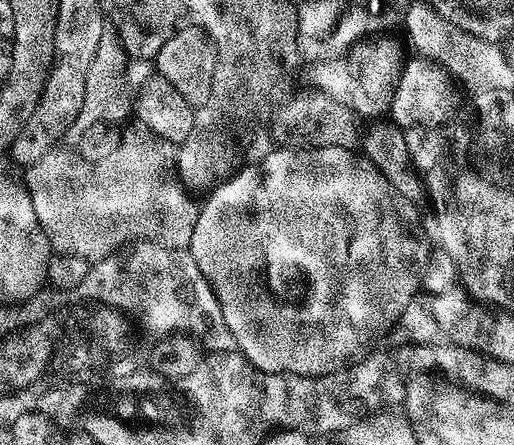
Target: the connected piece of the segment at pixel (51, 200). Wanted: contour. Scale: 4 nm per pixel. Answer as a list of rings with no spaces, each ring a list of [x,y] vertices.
[[[132,125],[129,131],[125,130],[120,137],[118,149],[114,149],[114,153],[106,153],[106,157],[101,159],[86,160],[81,159],[75,150],[67,151],[64,147],[53,146],[44,152],[35,163],[31,164],[28,175],[28,183],[26,182],[26,190],[32,199],[34,217],[40,223],[41,230],[44,231],[45,238],[48,239],[48,246],[53,252],[62,255],[73,255],[74,257],[82,257],[89,261],[103,261],[107,255],[121,250],[125,245],[131,245],[137,241],[156,241],[161,238],[160,234],[168,227],[167,242],[172,245],[179,245],[181,248],[188,249],[192,246],[192,234],[194,233],[194,225],[196,224],[197,208],[180,207],[180,199],[176,196],[177,184],[168,180],[168,171],[170,175],[170,155],[167,155],[166,144],[163,139],[159,139],[153,131],[147,131],[145,127]]]

